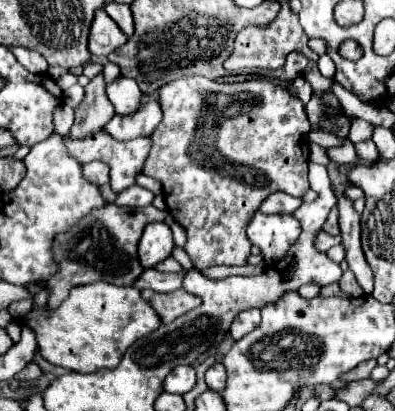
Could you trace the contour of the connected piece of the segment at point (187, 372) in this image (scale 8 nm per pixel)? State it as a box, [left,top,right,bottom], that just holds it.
[165,365,197,395]

